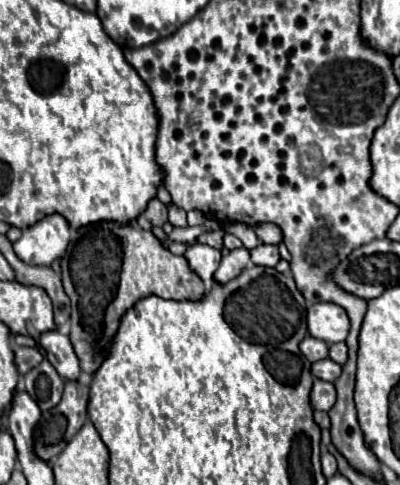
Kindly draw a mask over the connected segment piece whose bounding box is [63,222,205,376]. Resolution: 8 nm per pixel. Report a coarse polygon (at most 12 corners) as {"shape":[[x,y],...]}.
{"shape":[[101,222],[67,256],[69,338],[89,376],[151,294],[201,278],[151,232]]}

